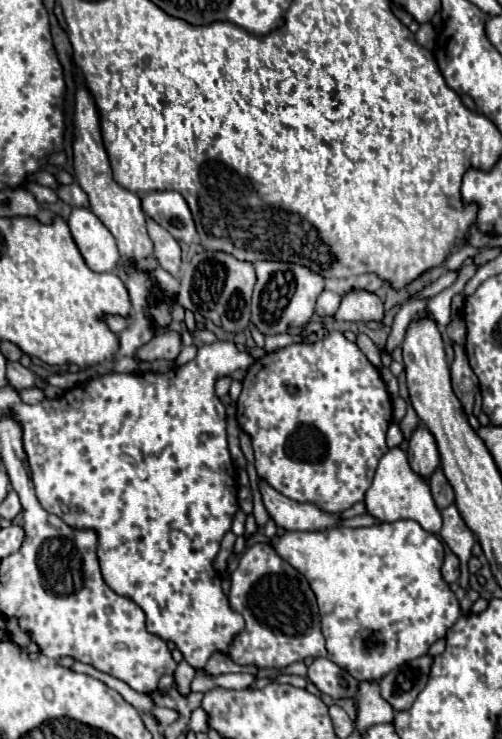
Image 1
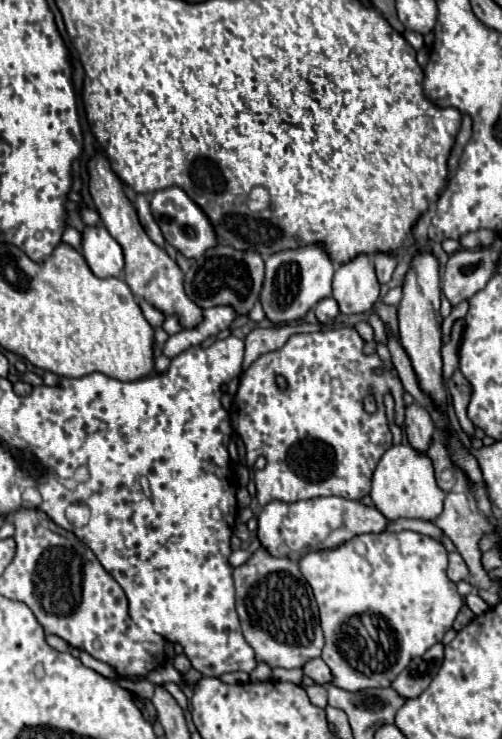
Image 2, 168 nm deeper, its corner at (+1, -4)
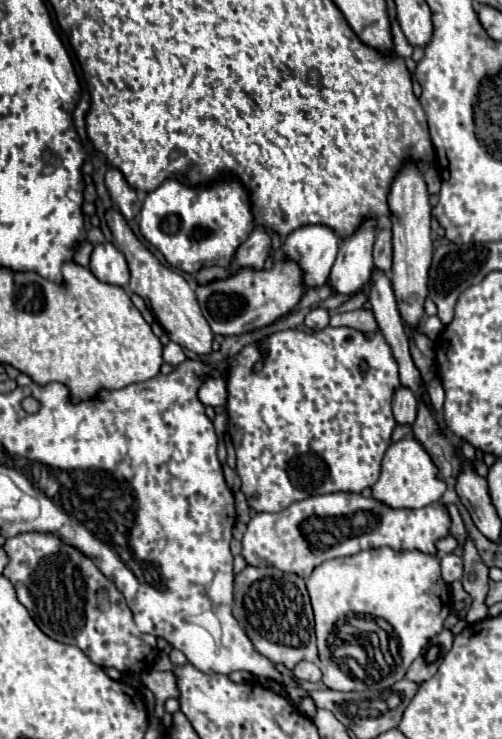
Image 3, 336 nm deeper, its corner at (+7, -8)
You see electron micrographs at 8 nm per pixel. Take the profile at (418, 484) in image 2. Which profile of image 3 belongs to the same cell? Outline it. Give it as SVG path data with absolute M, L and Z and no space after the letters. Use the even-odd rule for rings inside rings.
M403 437L397 443L391 443L385 457L383 457L383 467L379 481L371 487L373 497L387 507L393 509L407 509L407 507L427 507L437 501L441 501L445 493L445 483L437 479L437 467L413 437Z

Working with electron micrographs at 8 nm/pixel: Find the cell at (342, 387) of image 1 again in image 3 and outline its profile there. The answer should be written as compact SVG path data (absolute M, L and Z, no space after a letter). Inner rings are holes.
M325 327L319 333L305 333L301 329L289 329L289 331L277 331L273 335L269 335L265 341L261 341L263 347L267 347L267 357L263 359L259 349L251 345L245 345L229 363L229 379L227 379L227 431L231 435L231 441L235 445L237 451L237 473L241 477L241 491L247 497L247 503L251 509L255 511L283 511L285 507L289 507L295 501L313 497L313 495L323 495L323 493L361 493L365 487L373 487L373 483L379 479L379 471L381 471L381 459L387 451L387 447L391 445L391 433L393 427L397 425L391 413L391 399L393 393L397 391L399 383L399 375L397 375L397 363L389 351L389 345L385 343L381 333L375 333L373 337L365 337L361 331L351 329L351 327ZM365 359L369 365L369 371L365 375L359 373L359 361ZM263 361L263 369L255 371L255 363Z

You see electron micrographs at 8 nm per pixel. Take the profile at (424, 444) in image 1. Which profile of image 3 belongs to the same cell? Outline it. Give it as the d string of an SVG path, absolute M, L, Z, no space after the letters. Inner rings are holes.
M399 387L393 395L393 417L399 425L413 425L417 417L417 397L405 387Z

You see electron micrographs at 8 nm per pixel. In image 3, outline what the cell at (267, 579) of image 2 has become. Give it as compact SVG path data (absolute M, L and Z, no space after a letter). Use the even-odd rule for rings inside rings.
M247 565L235 575L233 617L251 639L257 653L273 663L285 665L289 671L303 659L317 663L313 611L305 581L295 573L285 573L275 567Z

